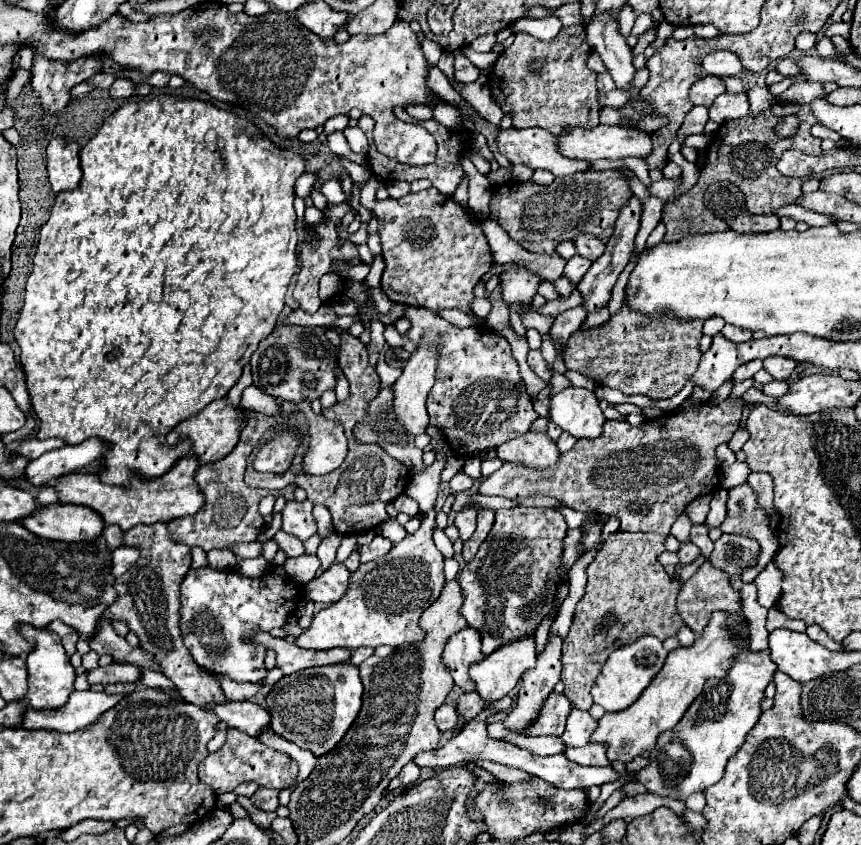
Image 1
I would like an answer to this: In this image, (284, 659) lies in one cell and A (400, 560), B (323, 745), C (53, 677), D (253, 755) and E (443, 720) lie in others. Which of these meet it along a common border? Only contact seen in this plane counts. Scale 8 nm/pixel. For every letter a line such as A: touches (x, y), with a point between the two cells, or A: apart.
A: touches (323, 650)
B: touches (318, 666)
C: apart
D: apart
E: apart

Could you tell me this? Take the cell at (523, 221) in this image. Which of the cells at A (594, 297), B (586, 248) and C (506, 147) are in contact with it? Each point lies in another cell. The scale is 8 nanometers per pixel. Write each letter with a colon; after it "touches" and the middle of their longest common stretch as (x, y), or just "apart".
A: touches (616, 219)
B: touches (591, 235)
C: touches (573, 174)

